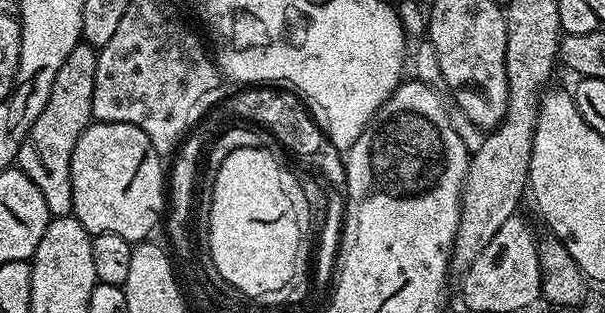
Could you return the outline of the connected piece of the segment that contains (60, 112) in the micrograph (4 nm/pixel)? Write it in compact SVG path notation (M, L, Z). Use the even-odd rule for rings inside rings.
M80 41L74 46L72 53L68 53L64 65L60 65L60 73L56 73L56 81L52 81L52 93L48 93L48 101L40 117L32 121L18 150L16 160L18 170L23 171L30 178L32 185L36 185L36 189L40 189L40 193L44 196L44 205L48 205L51 216L54 217L71 214L74 210L72 205L72 149L76 149L76 141L80 141L80 133L84 133L84 129L92 122L92 93L96 89L97 64L98 51L89 43Z

